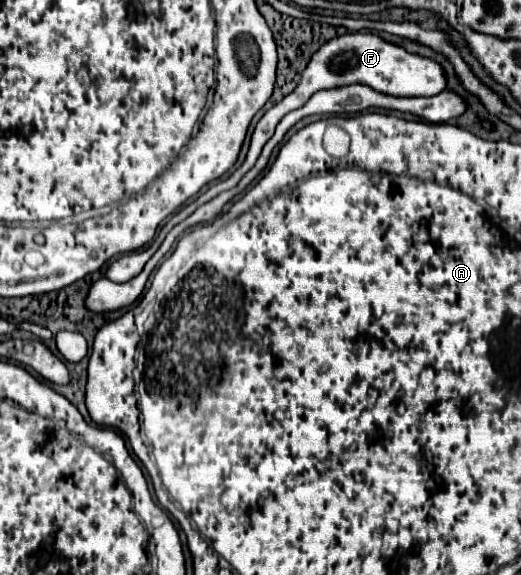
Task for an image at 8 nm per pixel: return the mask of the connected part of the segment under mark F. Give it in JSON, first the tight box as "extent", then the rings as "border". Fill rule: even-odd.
{"extent":[106,31,446,283],"border":[[[356,31],[356,33],[346,33],[346,35],[340,35],[340,37],[334,37],[330,39],[328,43],[324,43],[310,59],[308,67],[304,69],[302,73],[302,79],[298,83],[298,87],[288,95],[284,97],[278,105],[274,105],[272,109],[266,111],[266,115],[258,121],[254,133],[252,133],[252,143],[250,143],[250,151],[246,155],[246,161],[242,163],[240,169],[236,169],[228,179],[220,181],[220,183],[214,183],[206,193],[202,193],[198,199],[194,199],[190,205],[182,207],[170,221],[168,225],[162,229],[162,235],[158,239],[154,239],[150,243],[150,247],[142,249],[142,251],[136,251],[136,253],[128,253],[128,255],[122,255],[120,259],[116,259],[106,277],[116,281],[116,283],[126,283],[130,279],[134,279],[142,269],[144,265],[148,263],[148,259],[156,253],[156,249],[160,247],[164,235],[174,227],[178,225],[182,219],[186,219],[188,215],[192,215],[200,205],[208,203],[210,199],[214,199],[218,193],[222,191],[228,191],[232,187],[238,185],[238,181],[250,171],[250,167],[254,167],[258,155],[262,153],[262,147],[266,145],[266,141],[274,135],[274,129],[276,125],[280,123],[280,119],[302,107],[316,91],[320,89],[330,89],[330,87],[342,87],[342,85],[350,85],[350,83],[364,83],[364,85],[370,85],[372,89],[376,91],[382,91],[382,93],[390,93],[390,95],[398,95],[398,97],[430,97],[430,95],[438,95],[446,89],[446,71],[442,69],[440,63],[436,63],[434,59],[428,59],[428,57],[422,57],[422,55],[416,55],[416,53],[408,53],[404,47],[400,45],[394,45],[394,43],[388,43],[384,41],[380,35],[372,33],[372,31]]]}

